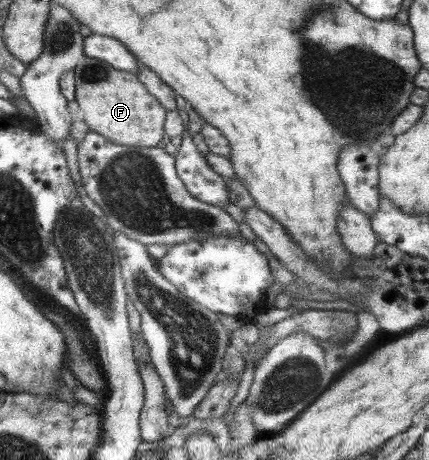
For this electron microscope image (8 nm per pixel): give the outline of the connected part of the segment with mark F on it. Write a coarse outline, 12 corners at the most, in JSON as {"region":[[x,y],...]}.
{"region":[[84,57],[83,122],[121,146],[155,147],[165,109],[136,75]]}

